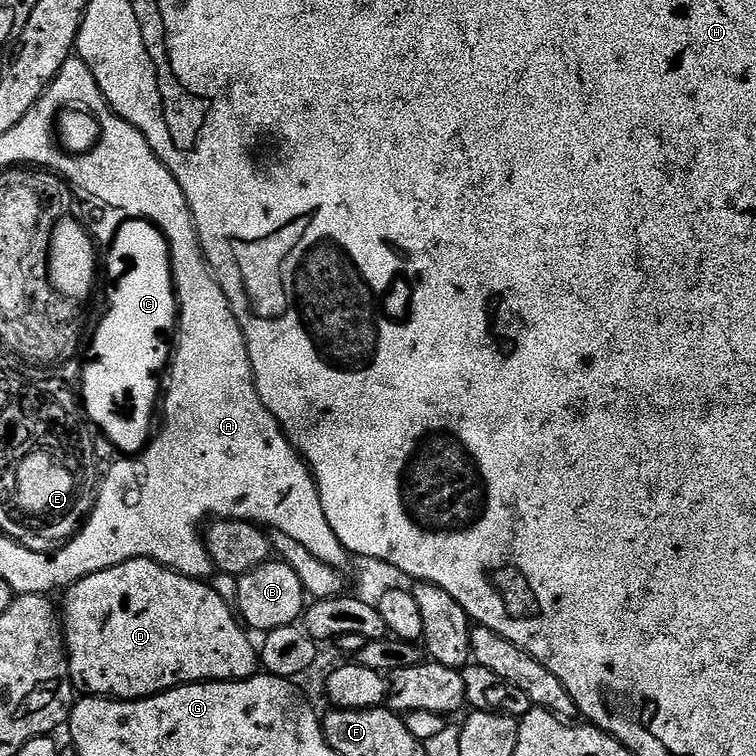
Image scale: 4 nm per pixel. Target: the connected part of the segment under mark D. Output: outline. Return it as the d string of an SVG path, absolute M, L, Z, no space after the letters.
M134 558L82 578L67 589L66 595L64 608L62 604L62 627L72 687L77 693L142 700L181 684L248 680L257 675L258 648L255 643L252 645L253 637L238 619L233 605L223 601L211 583L204 580L191 580L150 558Z

